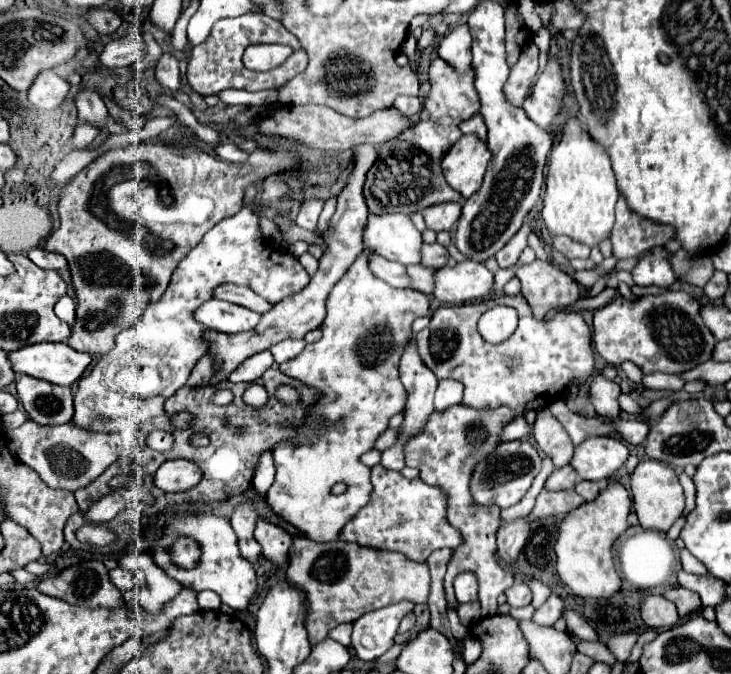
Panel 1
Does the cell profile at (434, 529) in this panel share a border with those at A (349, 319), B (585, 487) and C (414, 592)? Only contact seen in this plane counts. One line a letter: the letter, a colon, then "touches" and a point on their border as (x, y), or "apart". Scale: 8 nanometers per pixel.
A: touches (361, 507)
B: apart
C: touches (382, 549)

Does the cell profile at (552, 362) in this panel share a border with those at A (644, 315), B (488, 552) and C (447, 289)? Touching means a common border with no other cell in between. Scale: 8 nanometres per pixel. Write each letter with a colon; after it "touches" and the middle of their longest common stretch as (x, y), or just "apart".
A: touches (592, 338)
B: touches (489, 409)
C: touches (466, 303)

